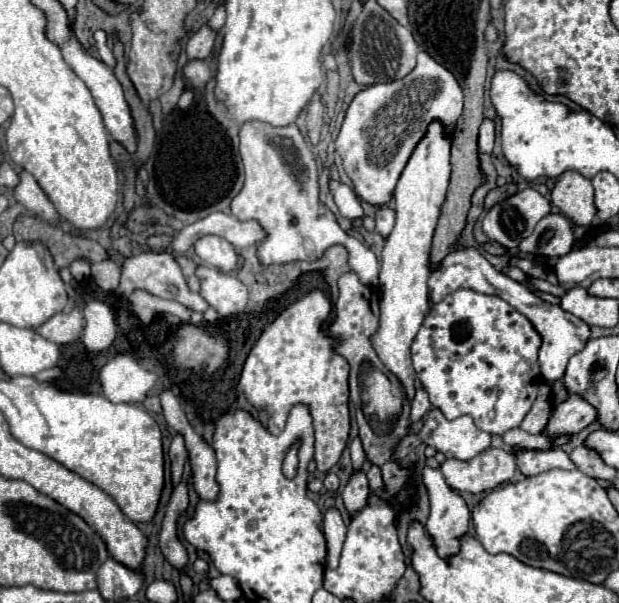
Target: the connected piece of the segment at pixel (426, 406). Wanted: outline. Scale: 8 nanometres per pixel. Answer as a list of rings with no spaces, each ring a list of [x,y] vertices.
[[[418,389],[414,399],[412,399],[412,413],[410,413],[410,419],[412,423],[418,423],[426,413],[430,411],[430,401],[428,401],[428,395],[424,389]]]

